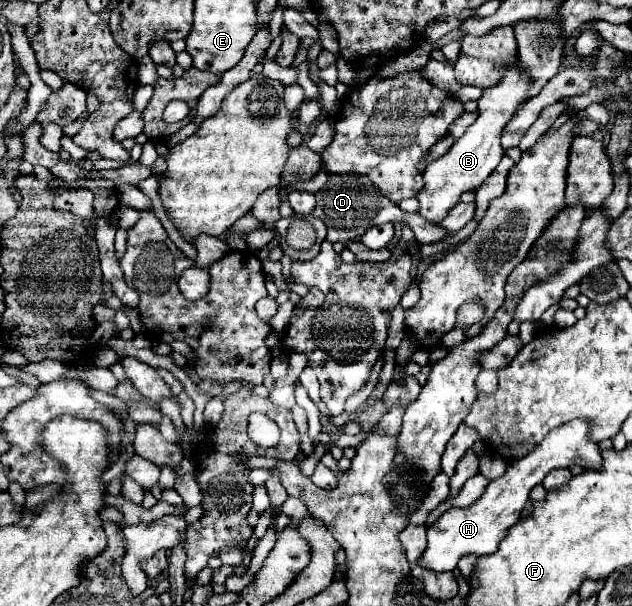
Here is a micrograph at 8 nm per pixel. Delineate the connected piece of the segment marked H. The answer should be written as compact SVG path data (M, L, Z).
M575 419L571 423L553 429L529 455L509 463L507 473L503 477L489 481L485 493L473 505L447 509L433 525L427 527L429 545L417 563L435 573L443 573L443 571L453 571L459 559L469 553L475 553L477 557L495 553L507 531L521 519L521 511L529 499L529 491L535 485L539 485L551 469L571 467L571 465L581 465L585 469L601 467L603 457L601 451L597 451L597 445L589 441L589 429L591 425L583 419Z

